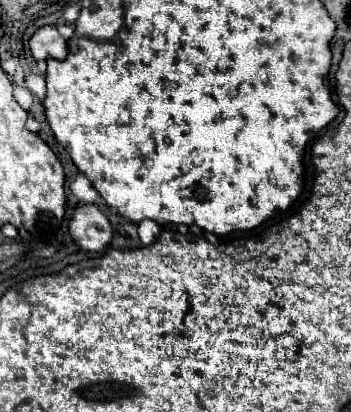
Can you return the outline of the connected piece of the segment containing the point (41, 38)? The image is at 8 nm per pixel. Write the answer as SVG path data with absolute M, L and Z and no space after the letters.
M44 25L36 29L36 33L32 35L30 51L36 61L50 59L50 57L62 61L68 55L68 45L66 45L66 39L56 31L56 27Z

